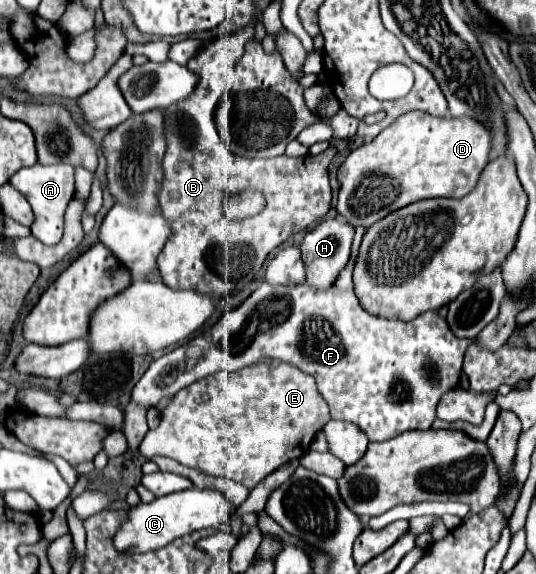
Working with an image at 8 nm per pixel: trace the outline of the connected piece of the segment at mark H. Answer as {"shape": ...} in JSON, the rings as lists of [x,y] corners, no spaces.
{"shape":[[[327,218],[319,226],[315,226],[311,232],[307,232],[307,236],[301,242],[301,254],[303,254],[305,268],[307,268],[309,284],[313,284],[315,288],[329,288],[329,284],[333,284],[333,280],[337,278],[337,272],[349,260],[353,234],[355,234],[355,228],[339,218],[333,218],[333,220]]]}

